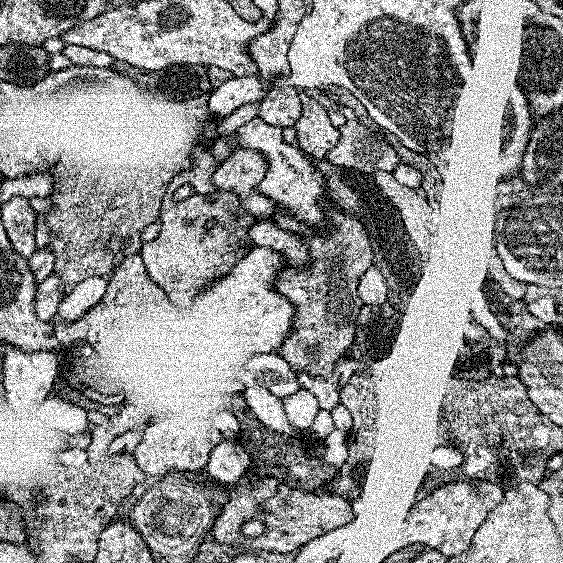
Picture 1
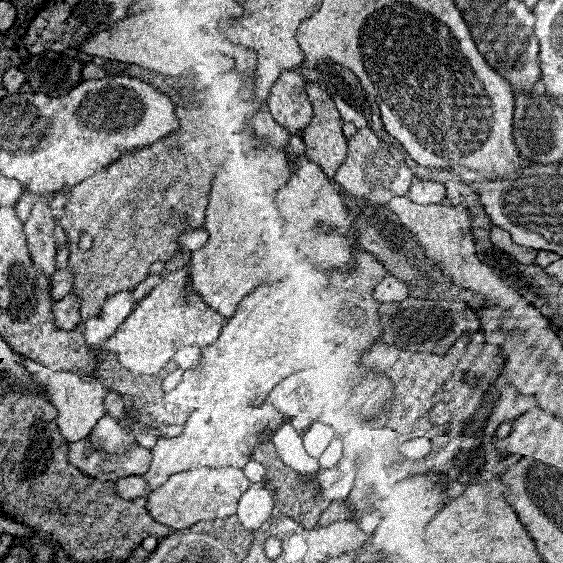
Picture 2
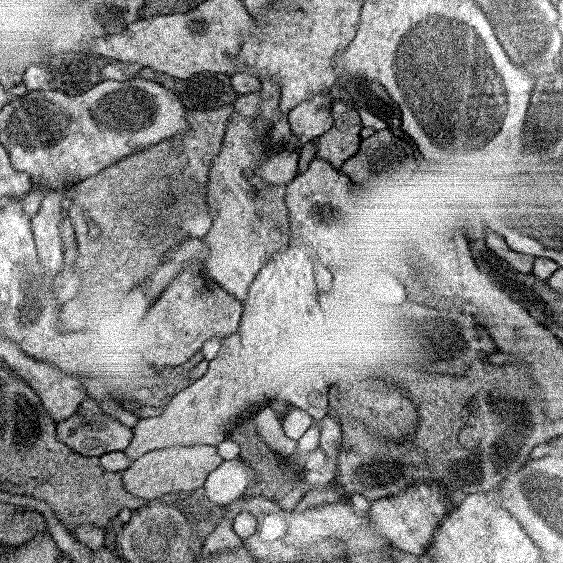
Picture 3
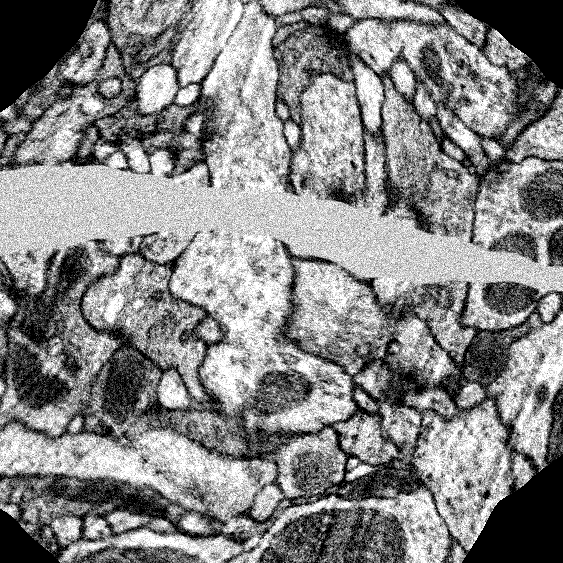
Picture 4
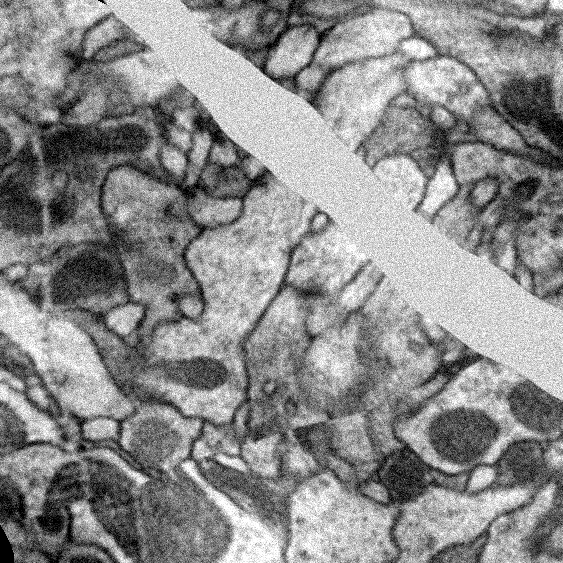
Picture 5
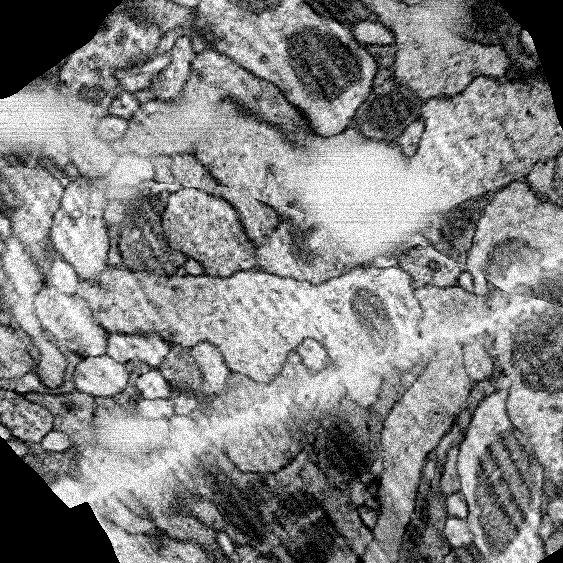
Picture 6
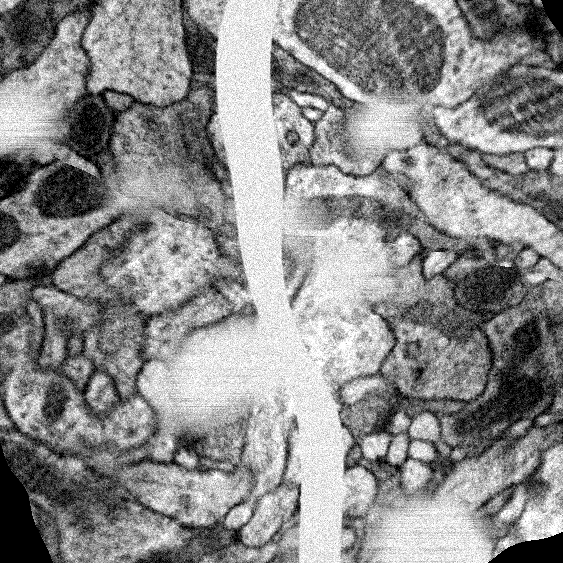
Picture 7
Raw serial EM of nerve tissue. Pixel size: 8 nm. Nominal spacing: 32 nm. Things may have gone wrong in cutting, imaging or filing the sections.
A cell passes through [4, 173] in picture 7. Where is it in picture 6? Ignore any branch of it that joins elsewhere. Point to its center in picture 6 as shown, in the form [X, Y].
[330, 0]

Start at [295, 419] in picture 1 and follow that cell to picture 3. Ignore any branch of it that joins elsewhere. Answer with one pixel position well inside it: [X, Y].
[295, 425]

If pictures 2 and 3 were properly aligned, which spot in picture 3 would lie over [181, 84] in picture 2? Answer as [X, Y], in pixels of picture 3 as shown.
[189, 88]

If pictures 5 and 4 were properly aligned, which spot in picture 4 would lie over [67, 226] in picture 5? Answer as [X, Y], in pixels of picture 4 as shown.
[84, 368]

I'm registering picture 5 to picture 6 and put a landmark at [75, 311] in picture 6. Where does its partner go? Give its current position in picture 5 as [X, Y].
[375, 43]

